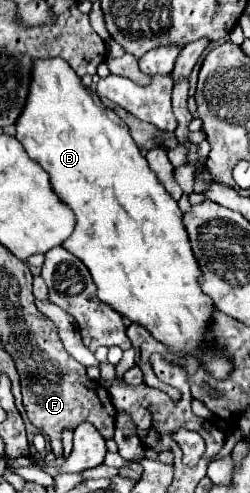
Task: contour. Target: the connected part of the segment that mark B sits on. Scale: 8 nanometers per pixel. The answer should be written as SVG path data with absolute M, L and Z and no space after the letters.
M62 58L36 60L28 104L16 122L16 138L22 142L28 156L50 174L52 188L56 188L56 194L76 214L76 228L62 246L86 264L96 284L98 298L132 324L146 328L158 342L166 344L172 354L190 354L216 380L226 380L234 366L226 354L222 356L222 352L208 342L214 300L206 296L198 284L200 268L190 248L182 212L150 170L118 114L106 108L98 94L86 90L76 72Z

